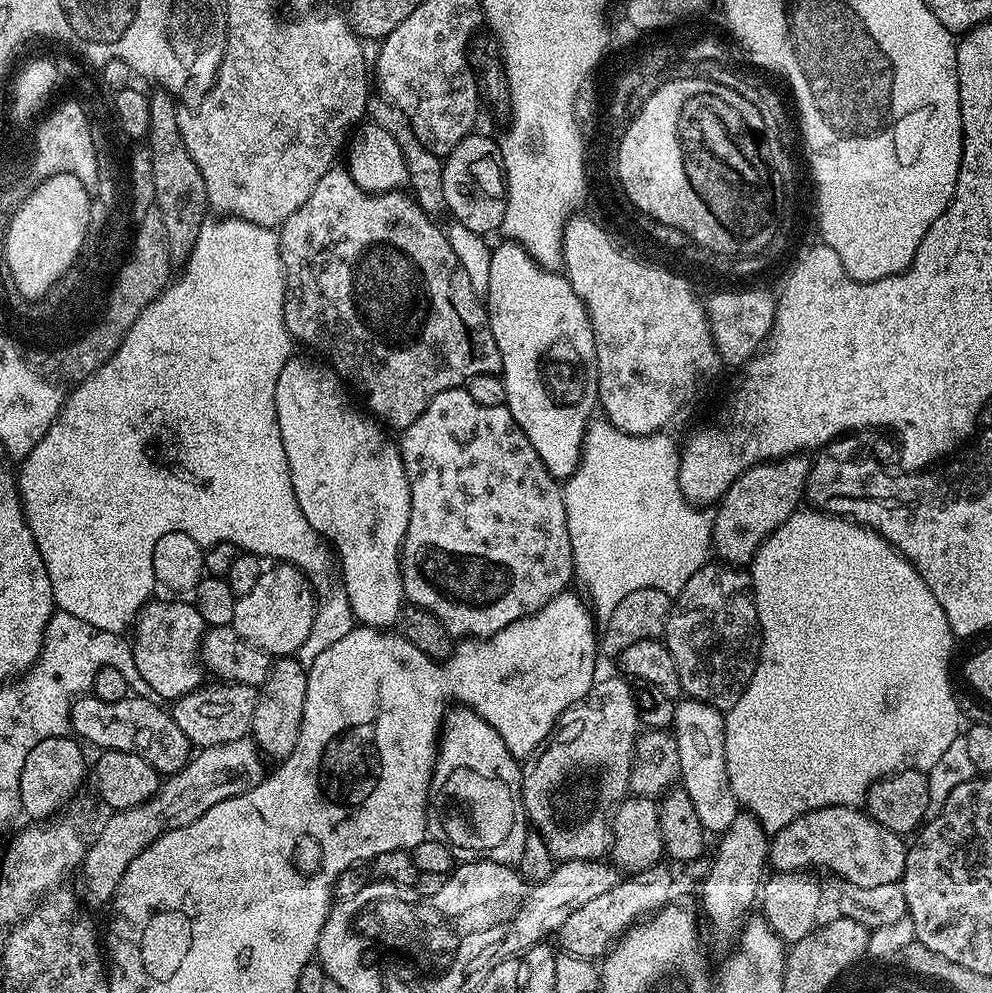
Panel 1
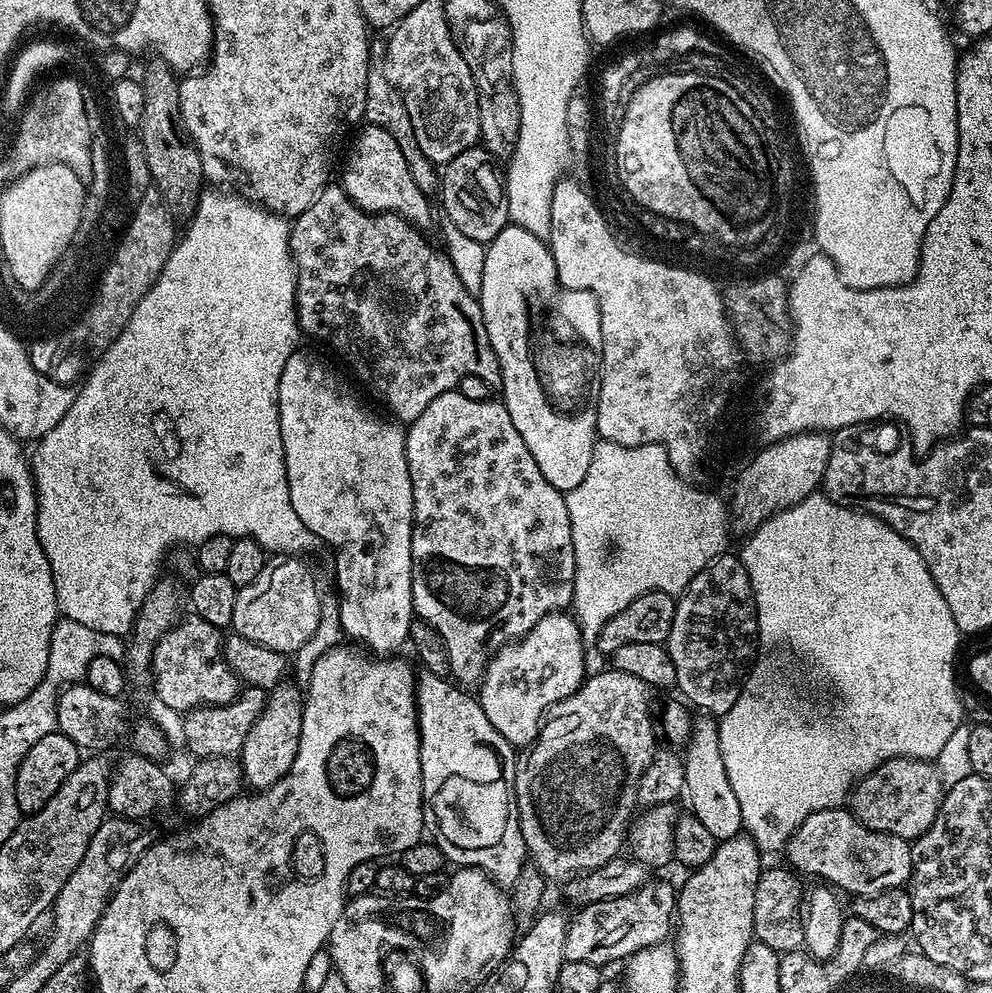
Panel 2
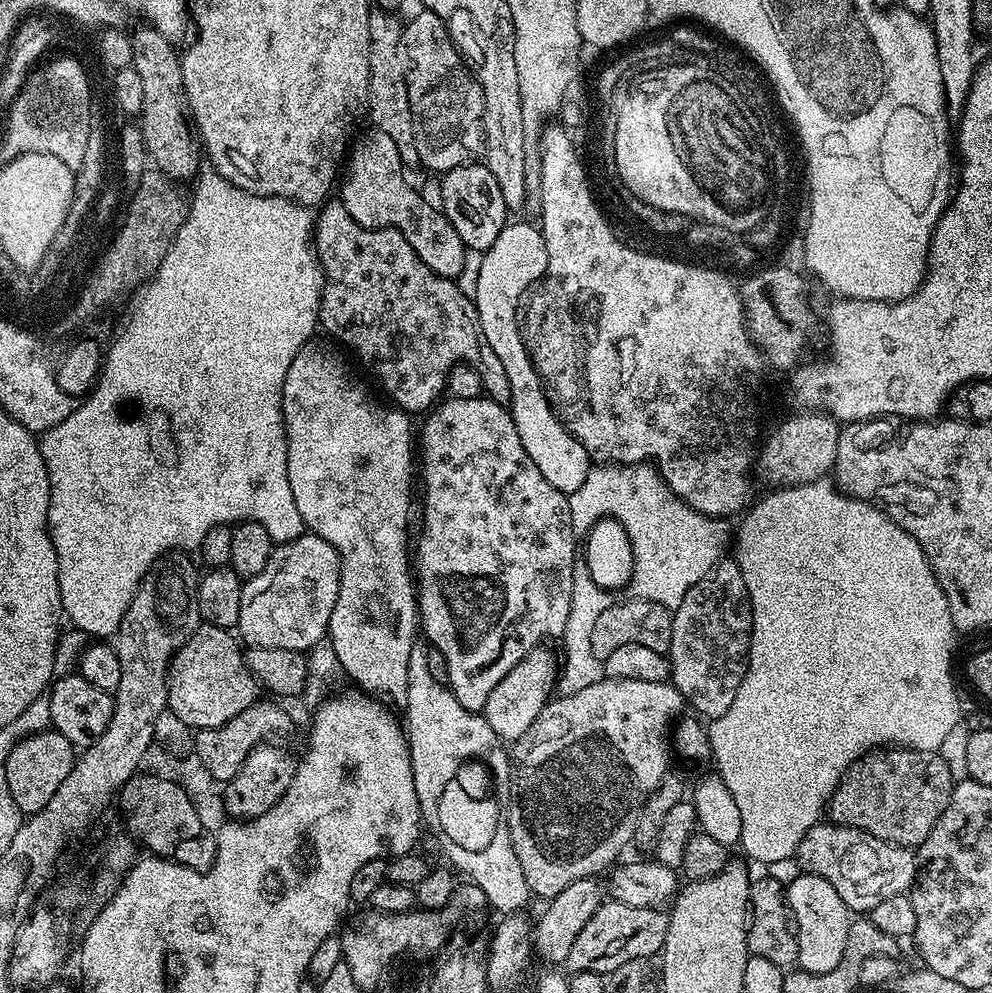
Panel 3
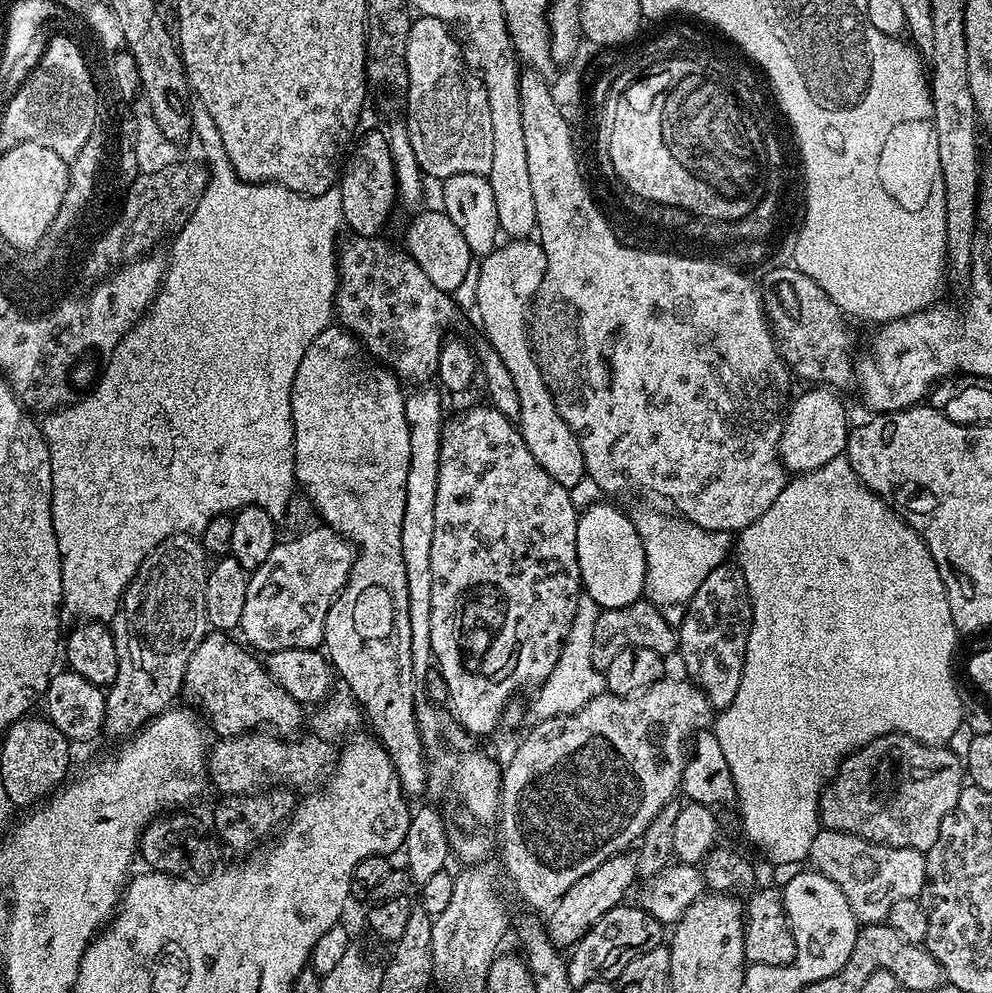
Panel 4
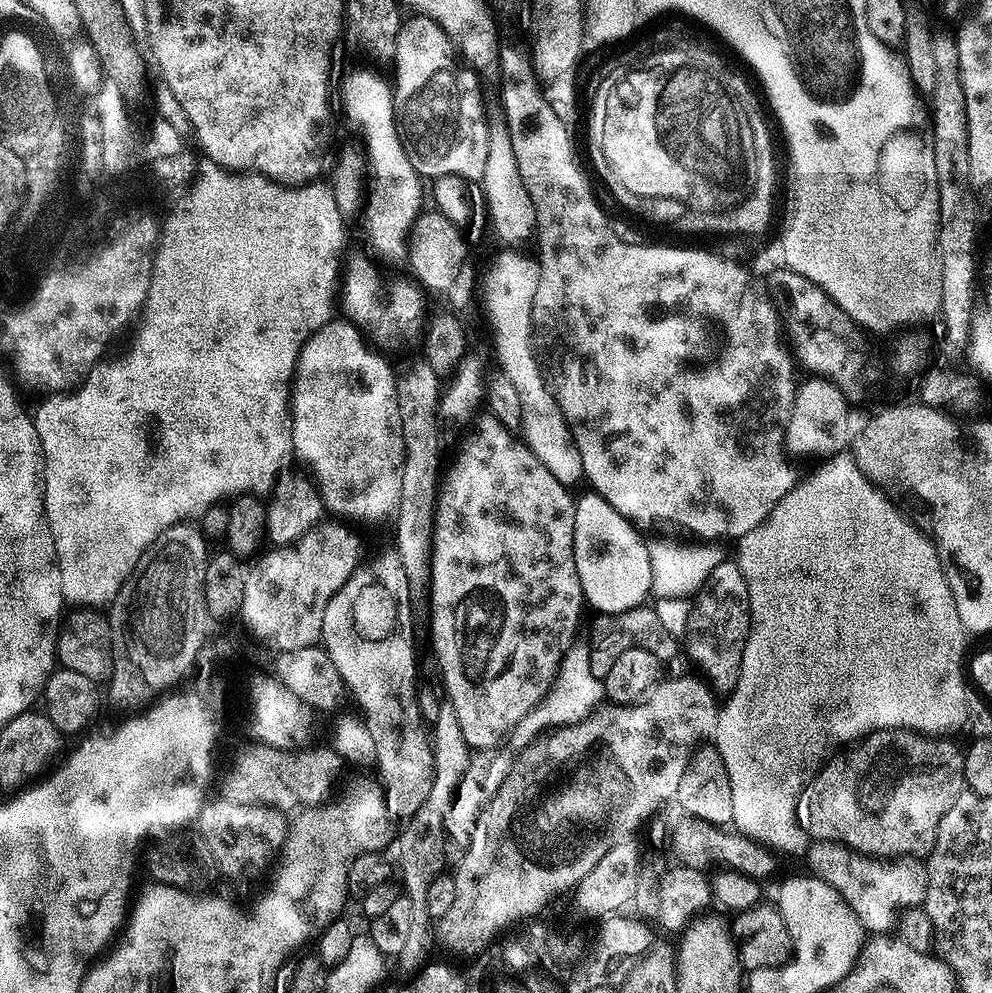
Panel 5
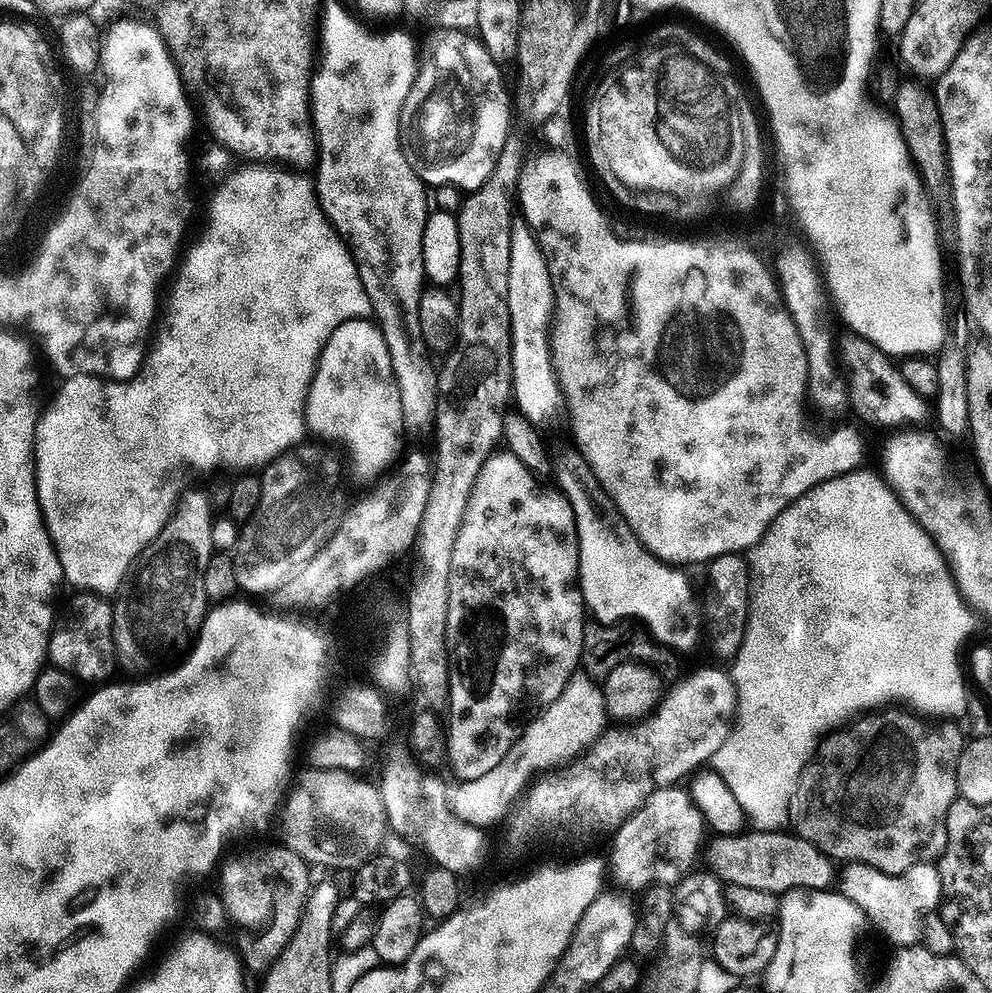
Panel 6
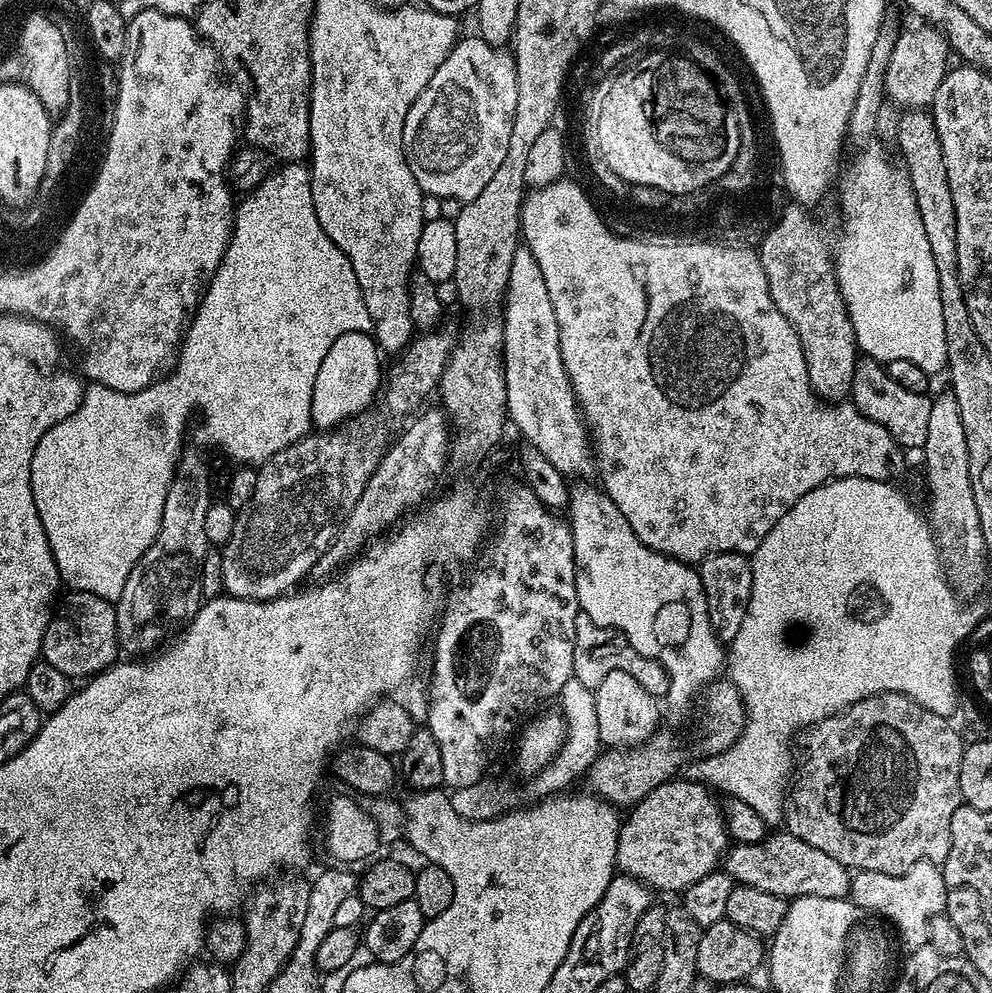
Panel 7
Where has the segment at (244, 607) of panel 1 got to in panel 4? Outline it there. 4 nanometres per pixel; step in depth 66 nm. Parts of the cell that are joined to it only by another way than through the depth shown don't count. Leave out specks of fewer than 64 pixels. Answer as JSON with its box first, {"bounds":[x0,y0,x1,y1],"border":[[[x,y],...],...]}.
{"bounds":[239,526,354,654],"border":[[[327,526],[319,527],[312,528],[309,532],[294,537],[293,540],[281,539],[274,546],[274,550],[270,550],[270,558],[266,558],[266,562],[262,562],[262,566],[255,569],[248,577],[246,606],[242,609],[239,631],[244,632],[243,639],[257,653],[267,654],[295,648],[319,649],[324,643],[326,614],[336,601],[336,595],[344,589],[344,583],[352,571],[354,548],[339,532]]]}

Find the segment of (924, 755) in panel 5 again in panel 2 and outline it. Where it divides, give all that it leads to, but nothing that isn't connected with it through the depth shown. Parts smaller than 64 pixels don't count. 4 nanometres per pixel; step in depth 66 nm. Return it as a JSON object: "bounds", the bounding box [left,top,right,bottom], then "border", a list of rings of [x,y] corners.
{"bounds":[850,758,945,842],"border":[[[910,758],[888,760],[856,781],[850,793],[850,811],[870,830],[911,842],[930,830],[945,791],[935,763]]]}

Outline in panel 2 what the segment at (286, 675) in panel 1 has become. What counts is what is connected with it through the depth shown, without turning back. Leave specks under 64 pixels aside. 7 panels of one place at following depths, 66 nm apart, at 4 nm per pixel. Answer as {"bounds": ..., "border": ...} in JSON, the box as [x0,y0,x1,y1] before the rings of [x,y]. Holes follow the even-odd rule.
{"bounds":[238,682,304,790],"border":[[[285,682],[267,693],[262,714],[254,722],[246,742],[238,753],[242,780],[249,789],[263,790],[274,786],[294,766],[298,754],[298,742],[302,734],[304,696],[295,683]],[[300,691],[300,692],[299,692]]]}

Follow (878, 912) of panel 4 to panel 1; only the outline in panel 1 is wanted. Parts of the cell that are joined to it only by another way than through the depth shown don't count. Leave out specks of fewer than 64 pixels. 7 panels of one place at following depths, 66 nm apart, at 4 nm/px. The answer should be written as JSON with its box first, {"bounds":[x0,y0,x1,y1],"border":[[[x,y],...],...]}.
{"bounds":[767,807,908,886],"border":[[[855,807],[817,808],[790,822],[771,837],[767,863],[778,872],[803,872],[825,868],[854,886],[886,886],[903,877],[908,857],[906,844],[897,833],[883,828]]]}

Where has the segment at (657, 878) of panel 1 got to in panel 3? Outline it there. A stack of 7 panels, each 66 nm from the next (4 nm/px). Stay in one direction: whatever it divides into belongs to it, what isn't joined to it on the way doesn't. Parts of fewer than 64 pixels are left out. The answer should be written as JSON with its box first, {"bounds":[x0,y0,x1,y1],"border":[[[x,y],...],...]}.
{"bounds":[566,899,668,974],"border":[[[609,899],[601,903],[598,910],[594,910],[594,918],[582,926],[578,938],[574,938],[574,946],[570,946],[570,954],[566,961],[569,973],[574,972],[599,972],[607,974],[613,972],[618,966],[622,966],[631,960],[643,960],[652,958],[659,953],[664,946],[666,930],[668,929],[668,912],[660,908],[643,908],[642,906],[626,906],[622,902]]]}

